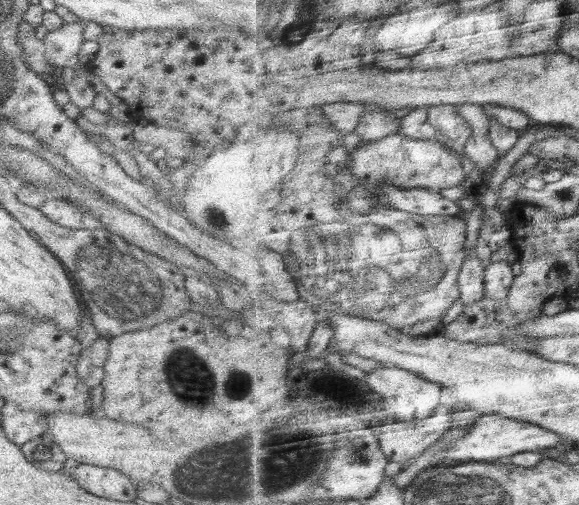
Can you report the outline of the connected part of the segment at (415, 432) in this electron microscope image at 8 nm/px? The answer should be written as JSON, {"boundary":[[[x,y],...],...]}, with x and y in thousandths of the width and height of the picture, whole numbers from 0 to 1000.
{"boundary":[[[751,822],[731,838],[661,840],[651,853],[668,907],[703,923],[755,877],[782,840],[772,826]]]}

